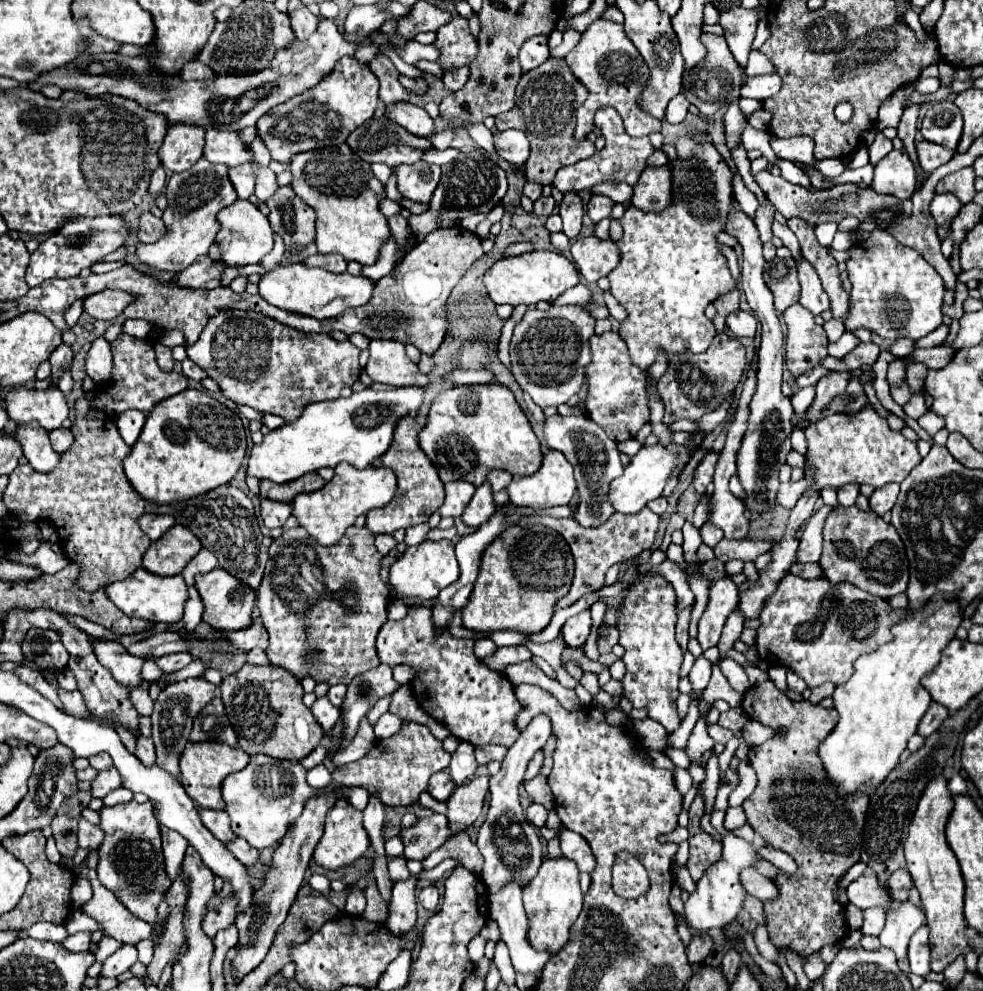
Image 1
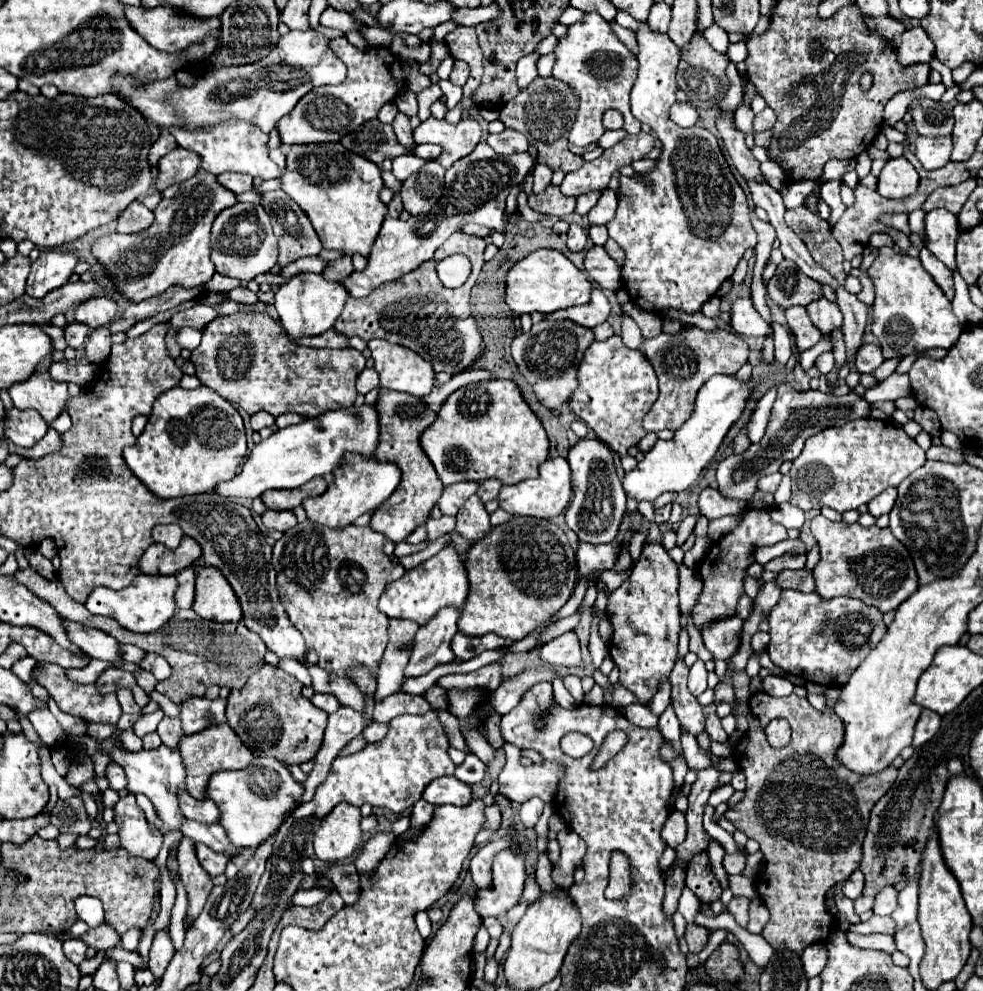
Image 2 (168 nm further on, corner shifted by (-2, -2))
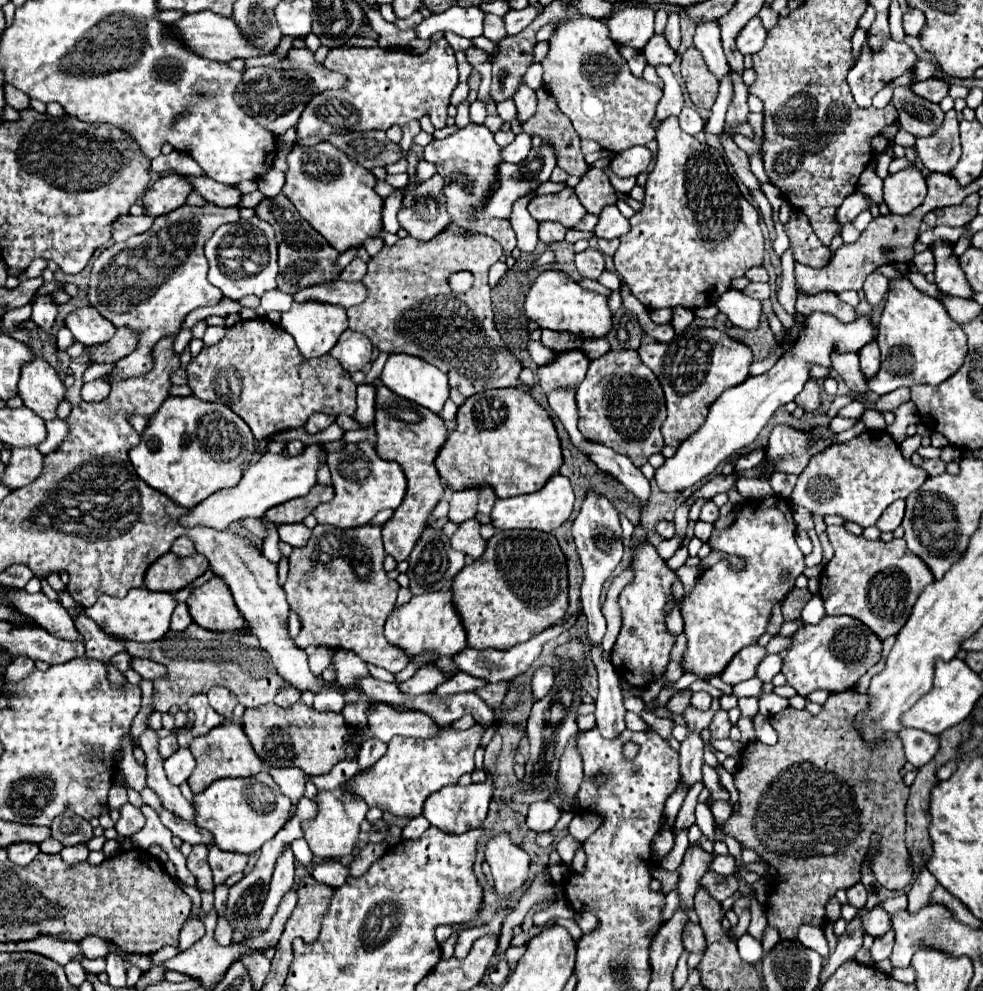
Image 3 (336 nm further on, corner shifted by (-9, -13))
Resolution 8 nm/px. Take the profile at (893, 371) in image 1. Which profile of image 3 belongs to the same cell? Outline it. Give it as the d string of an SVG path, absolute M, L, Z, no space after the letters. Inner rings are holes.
M836 416L830 421L829 426L834 434L838 434L853 427L857 421L854 420L853 422L853 419Z

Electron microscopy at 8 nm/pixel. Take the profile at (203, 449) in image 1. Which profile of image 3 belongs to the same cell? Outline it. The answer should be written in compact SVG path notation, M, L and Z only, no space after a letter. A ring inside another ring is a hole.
M170 396L168 400L164 400L156 416L150 418L148 428L142 434L140 446L134 446L128 456L130 456L130 462L136 474L140 474L140 478L150 488L166 494L178 506L194 508L202 500L212 496L214 492L236 486L244 472L244 466L242 466L244 458L252 450L254 450L254 436L248 424L240 416L236 416L232 410L228 410L226 406L204 402L204 400L198 400L196 396L186 396L186 398Z

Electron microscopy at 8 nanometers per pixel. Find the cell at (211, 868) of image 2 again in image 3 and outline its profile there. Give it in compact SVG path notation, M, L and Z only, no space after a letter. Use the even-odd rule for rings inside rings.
M210 848L208 852L208 864L214 872L214 884L222 884L232 874L242 872L246 868L246 862L248 856L240 856L238 852L224 852L220 848Z

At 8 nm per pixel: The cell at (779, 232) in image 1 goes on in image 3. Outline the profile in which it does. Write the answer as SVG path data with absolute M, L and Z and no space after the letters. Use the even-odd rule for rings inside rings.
M761 190L751 191L751 195L758 205L760 212L763 215L763 220L767 226L769 232L774 231L775 225L772 220L772 208L766 196Z

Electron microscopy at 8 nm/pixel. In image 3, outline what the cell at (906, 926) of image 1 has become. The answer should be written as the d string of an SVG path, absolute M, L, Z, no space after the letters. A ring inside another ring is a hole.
M922 868L920 876L914 880L914 884L908 892L908 912L918 912L920 908L932 904L932 892L934 892L936 884L938 884L938 880L932 876L932 872Z

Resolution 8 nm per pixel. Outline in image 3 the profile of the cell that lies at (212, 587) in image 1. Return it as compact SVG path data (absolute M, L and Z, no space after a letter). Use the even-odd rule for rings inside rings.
M212 576L208 582L194 588L186 604L192 620L206 630L236 632L246 626L228 586L218 576Z

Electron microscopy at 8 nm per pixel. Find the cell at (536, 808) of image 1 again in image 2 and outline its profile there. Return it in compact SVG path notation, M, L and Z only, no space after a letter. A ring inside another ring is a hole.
M531 797L529 801L525 801L521 805L521 821L527 825L527 827L535 827L535 823L539 821L541 813L543 813L543 801L537 799L537 797Z

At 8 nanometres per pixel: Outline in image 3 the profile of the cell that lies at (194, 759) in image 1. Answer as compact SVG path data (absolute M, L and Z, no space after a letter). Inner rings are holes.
M240 722L220 724L220 728L214 728L212 732L208 732L208 736L194 738L188 748L190 748L190 752L196 758L196 768L194 768L192 776L188 778L190 790L194 794L204 792L218 778L226 778L226 776L254 776L254 774L260 772L260 766L262 766L262 762L256 756L256 752L252 752L252 746L248 744L248 738L244 736L244 730L240 728Z

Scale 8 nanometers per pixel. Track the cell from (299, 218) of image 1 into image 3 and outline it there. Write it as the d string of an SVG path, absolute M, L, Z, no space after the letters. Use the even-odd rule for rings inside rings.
M284 194L264 198L256 206L256 214L268 220L276 232L278 264L280 264L278 290L286 294L296 294L300 288L308 288L312 284L320 284L336 276L334 262L338 258L338 252L332 252L332 248L328 248L328 242L312 226L306 224L306 220L300 216L300 212L296 212L296 208L292 208L292 202Z

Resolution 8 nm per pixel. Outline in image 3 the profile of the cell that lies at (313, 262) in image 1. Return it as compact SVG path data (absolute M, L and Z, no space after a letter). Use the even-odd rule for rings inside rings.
M354 258L342 272L336 280L344 280L344 282L358 282L362 280L366 274L366 264L360 260L360 258Z

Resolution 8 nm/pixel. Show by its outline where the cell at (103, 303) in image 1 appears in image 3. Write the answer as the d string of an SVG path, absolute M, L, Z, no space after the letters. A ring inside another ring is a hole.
M94 306L78 308L72 314L68 314L66 328L84 346L96 346L108 342L116 332L116 326L112 326L104 316L100 316L100 312Z

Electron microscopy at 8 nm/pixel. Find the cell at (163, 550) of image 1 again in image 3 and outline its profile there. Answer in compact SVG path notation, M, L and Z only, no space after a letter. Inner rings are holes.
M172 552L160 556L144 576L144 586L158 592L176 592L186 588L192 580L208 570L208 560L202 554L192 554L188 558L172 556Z

